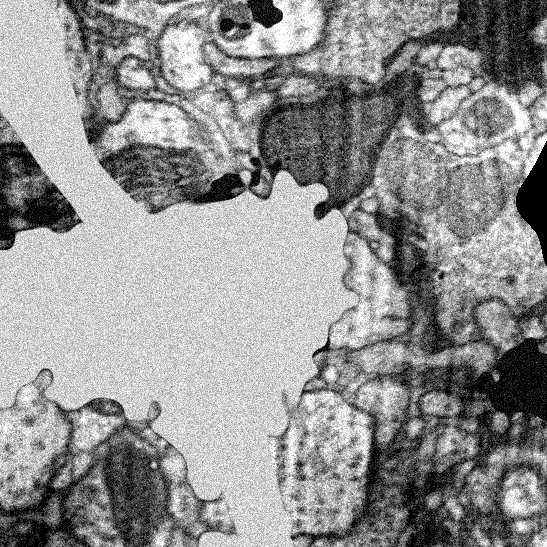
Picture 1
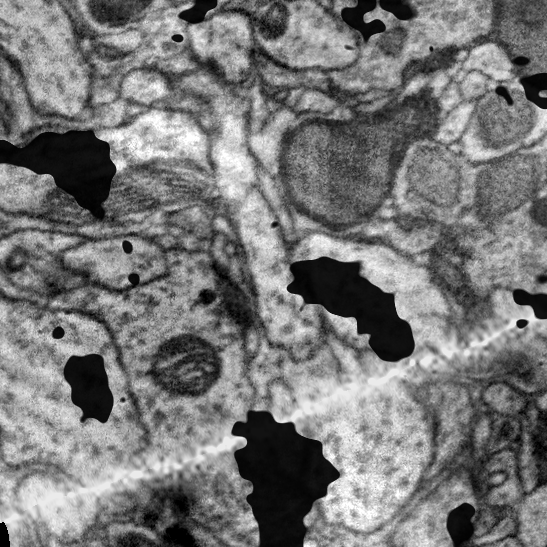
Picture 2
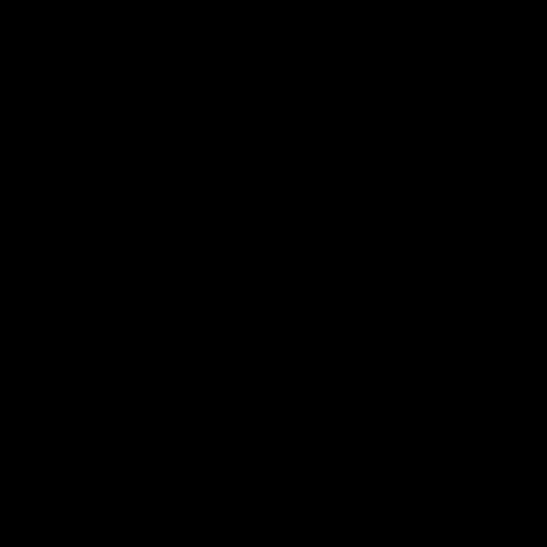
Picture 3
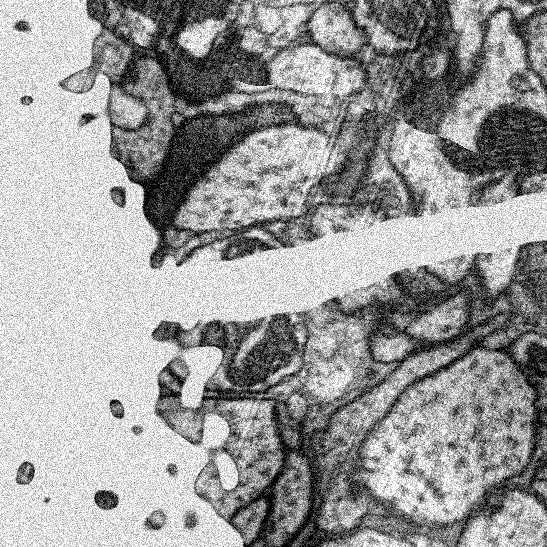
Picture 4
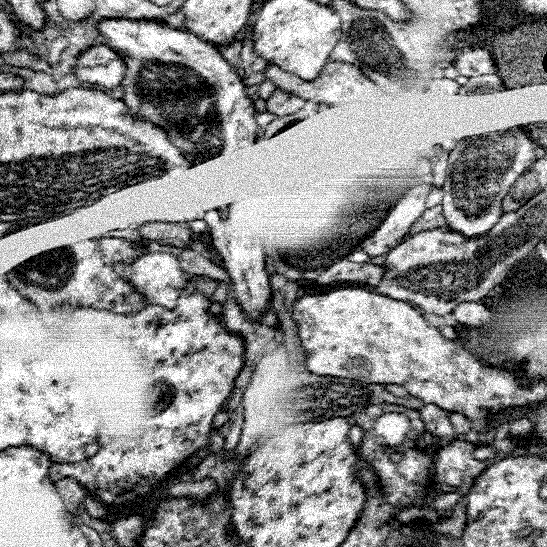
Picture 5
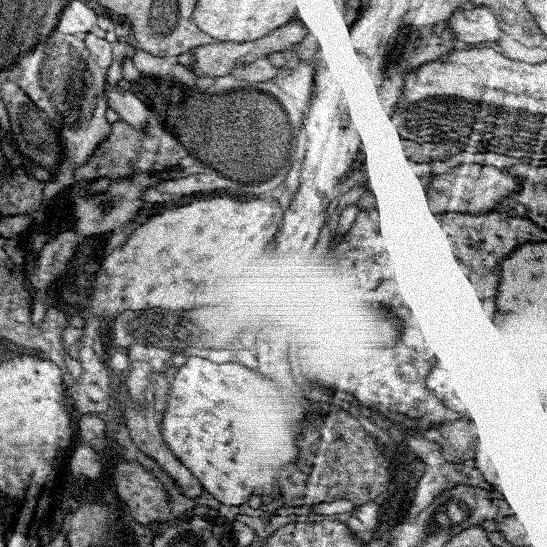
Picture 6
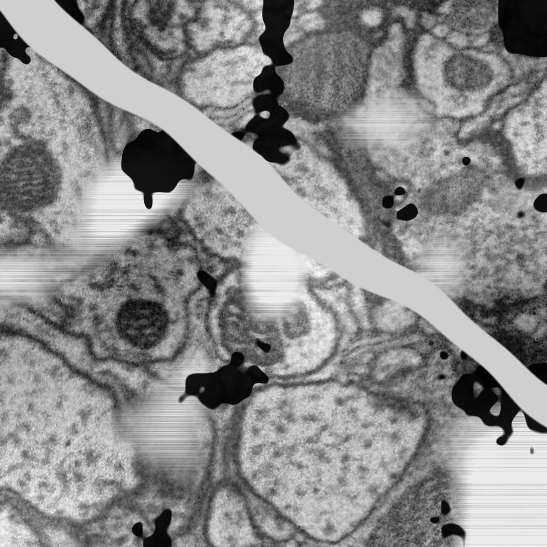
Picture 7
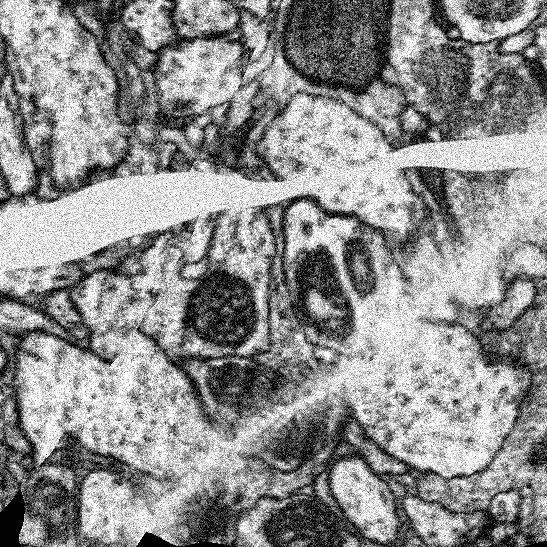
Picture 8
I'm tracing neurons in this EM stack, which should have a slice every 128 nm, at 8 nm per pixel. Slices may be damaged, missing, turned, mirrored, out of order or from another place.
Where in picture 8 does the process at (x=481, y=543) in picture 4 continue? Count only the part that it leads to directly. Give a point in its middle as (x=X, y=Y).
(x=109, y=510)

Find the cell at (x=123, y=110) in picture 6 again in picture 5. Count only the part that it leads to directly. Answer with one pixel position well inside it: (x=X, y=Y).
(x=406, y=211)

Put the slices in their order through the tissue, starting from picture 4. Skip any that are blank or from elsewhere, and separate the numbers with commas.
4, 7, 8, 1, 2, 6, 5

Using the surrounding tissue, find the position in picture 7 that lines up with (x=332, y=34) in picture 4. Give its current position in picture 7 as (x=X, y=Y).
(x=228, y=34)

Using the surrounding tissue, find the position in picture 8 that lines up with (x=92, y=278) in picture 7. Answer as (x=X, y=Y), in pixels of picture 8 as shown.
(x=137, y=300)

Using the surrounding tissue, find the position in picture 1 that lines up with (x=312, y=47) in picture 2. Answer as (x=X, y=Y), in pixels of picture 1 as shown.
(x=288, y=44)

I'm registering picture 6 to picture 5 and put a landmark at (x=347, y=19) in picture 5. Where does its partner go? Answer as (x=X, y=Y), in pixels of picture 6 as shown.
(x=186, y=8)

